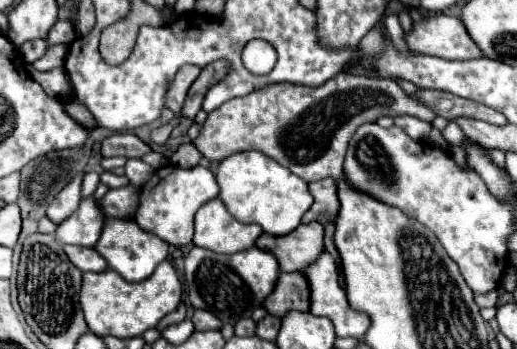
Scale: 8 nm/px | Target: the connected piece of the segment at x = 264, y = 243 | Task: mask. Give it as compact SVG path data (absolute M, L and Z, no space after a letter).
M313 221L299 225L295 231L281 237L263 233L255 245L273 253L281 271L301 271L323 251L323 227Z

